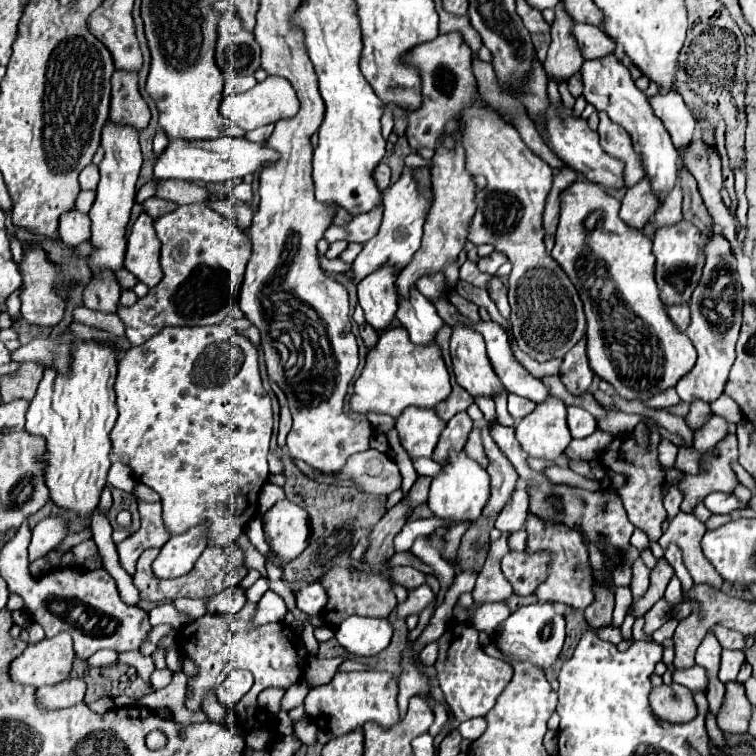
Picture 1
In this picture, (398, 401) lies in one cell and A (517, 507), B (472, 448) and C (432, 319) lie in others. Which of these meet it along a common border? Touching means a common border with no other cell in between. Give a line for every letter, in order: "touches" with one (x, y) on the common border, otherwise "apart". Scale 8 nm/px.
A: apart
B: apart
C: touches (412, 340)

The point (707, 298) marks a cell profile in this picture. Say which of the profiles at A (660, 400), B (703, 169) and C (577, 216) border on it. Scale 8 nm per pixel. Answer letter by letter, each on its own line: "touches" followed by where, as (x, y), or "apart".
A: touches (677, 393)
B: touches (725, 237)
C: touches (695, 358)

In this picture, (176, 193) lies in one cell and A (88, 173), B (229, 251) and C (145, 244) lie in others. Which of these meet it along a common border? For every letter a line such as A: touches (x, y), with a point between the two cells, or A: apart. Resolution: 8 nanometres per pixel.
A: apart
B: touches (192, 203)
C: apart

